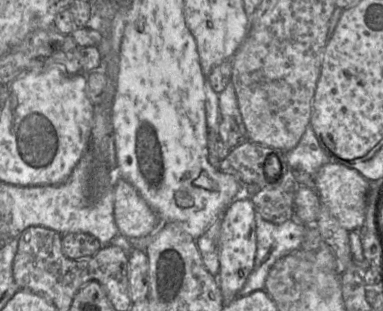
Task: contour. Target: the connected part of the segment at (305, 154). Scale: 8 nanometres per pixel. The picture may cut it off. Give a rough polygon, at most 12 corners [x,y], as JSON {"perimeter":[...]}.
{"perimeter":[[310,125],[284,153],[291,169],[313,178],[330,156]]}

